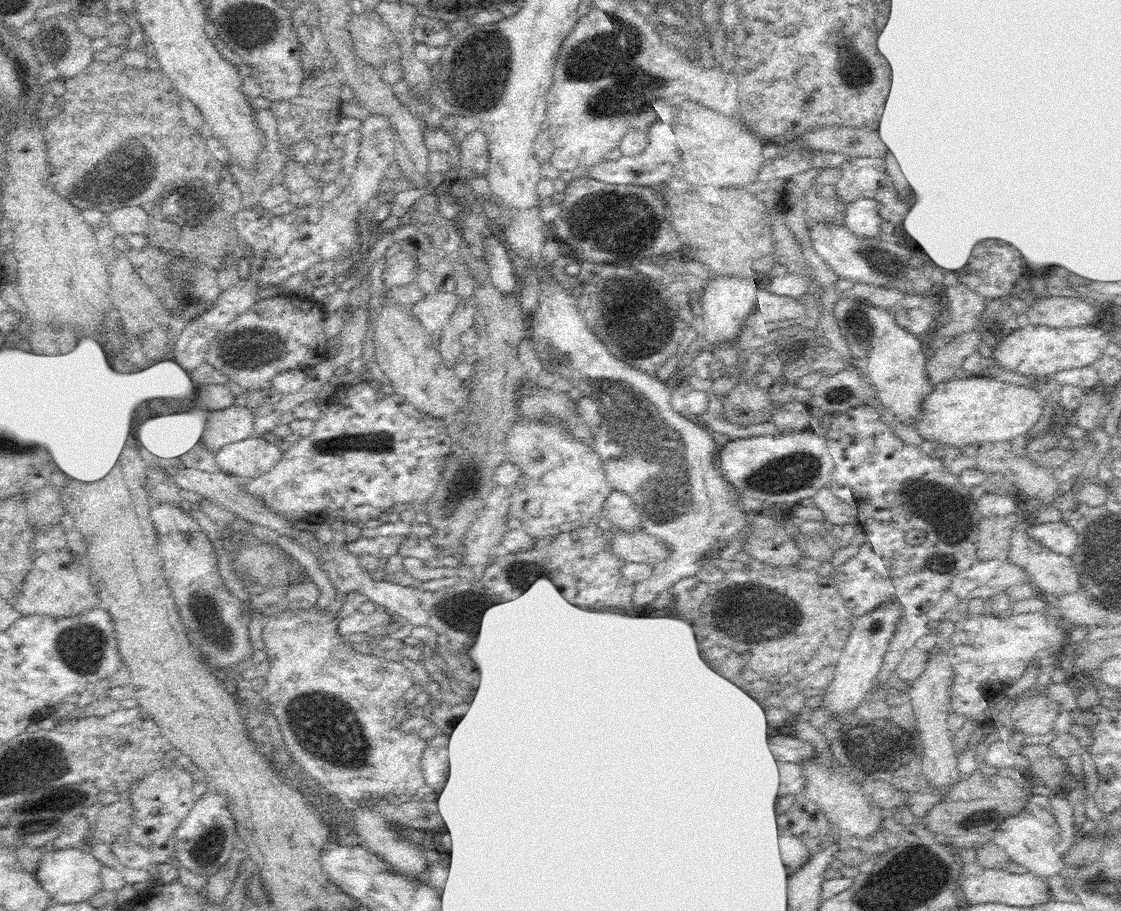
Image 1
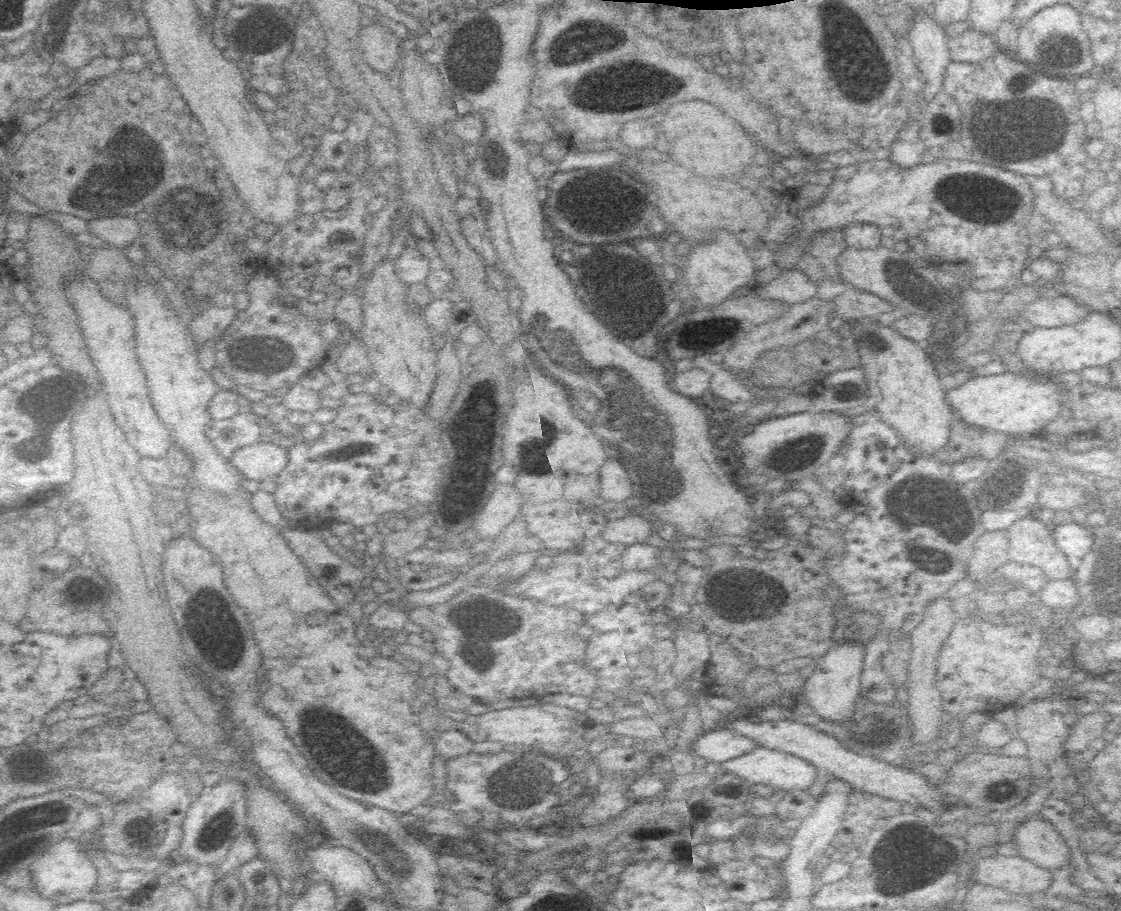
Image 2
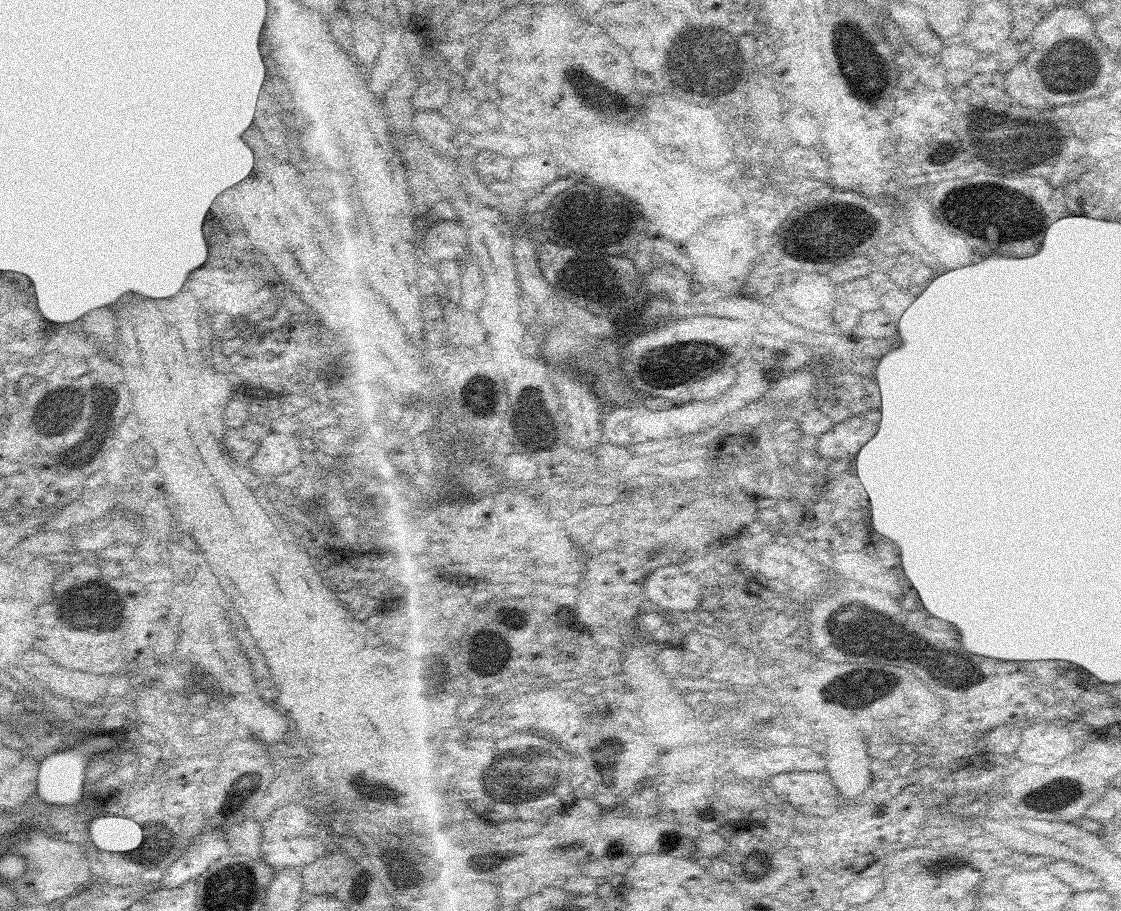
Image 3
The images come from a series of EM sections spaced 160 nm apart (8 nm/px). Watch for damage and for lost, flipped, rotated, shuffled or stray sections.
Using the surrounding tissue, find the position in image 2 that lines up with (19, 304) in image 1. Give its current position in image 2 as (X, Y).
(18, 306)

